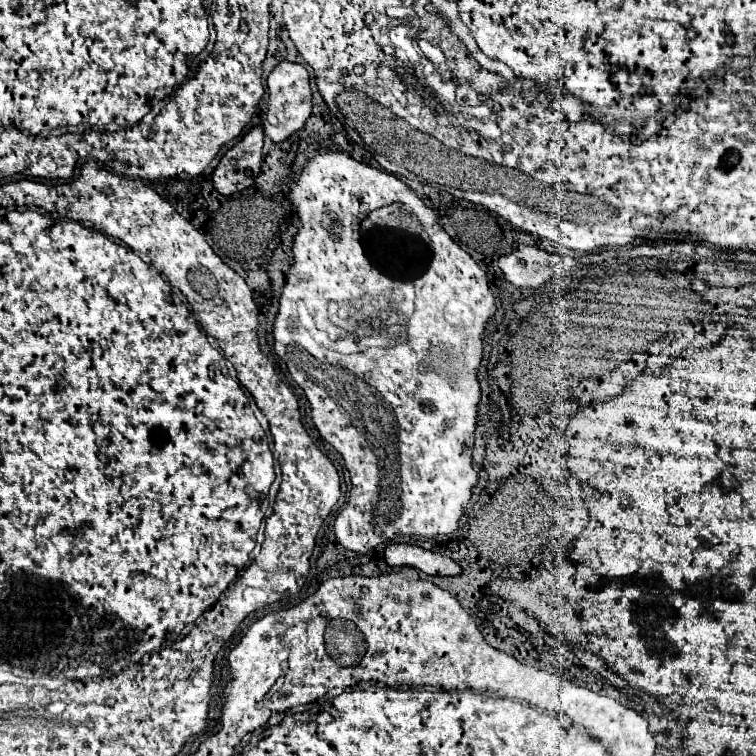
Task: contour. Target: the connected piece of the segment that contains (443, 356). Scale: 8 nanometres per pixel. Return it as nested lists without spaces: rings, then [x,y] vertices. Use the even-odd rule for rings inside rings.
[[[320,152],[316,154],[296,184],[290,190],[290,202],[298,210],[300,216],[300,232],[294,238],[294,266],[286,278],[280,296],[280,310],[274,322],[274,346],[278,356],[286,362],[296,384],[306,392],[312,406],[312,420],[320,432],[320,436],[330,442],[344,458],[344,464],[350,472],[352,490],[348,506],[336,516],[334,532],[336,540],[358,554],[368,554],[382,542],[390,542],[394,536],[436,536],[436,534],[452,534],[458,530],[458,520],[470,500],[472,488],[478,482],[478,474],[472,468],[472,446],[474,446],[474,430],[480,402],[480,382],[476,378],[480,358],[482,358],[482,332],[486,322],[494,316],[494,296],[488,288],[486,274],[478,268],[478,264],[444,232],[438,224],[434,212],[396,176],[372,168],[368,164],[352,160],[344,152]],[[388,308],[398,308],[400,316],[408,318],[408,342],[398,344],[394,348],[370,346],[370,328],[380,328],[380,322],[388,320],[382,316]]]

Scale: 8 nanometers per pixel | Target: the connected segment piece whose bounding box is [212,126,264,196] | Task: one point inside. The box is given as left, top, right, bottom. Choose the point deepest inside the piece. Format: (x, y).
(228, 178)

